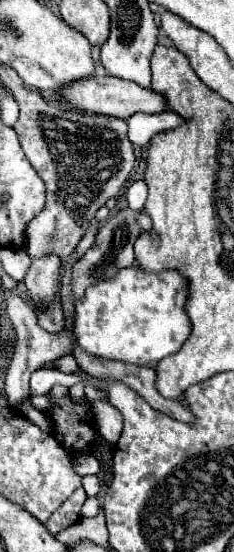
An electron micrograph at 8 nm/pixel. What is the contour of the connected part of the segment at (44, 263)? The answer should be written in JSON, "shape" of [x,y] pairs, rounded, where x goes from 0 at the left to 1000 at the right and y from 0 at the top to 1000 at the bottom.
{"shape":[[[235,460],[141,467],[107,500],[107,518],[158,554],[201,554],[244,525],[244,489],[261,471]]]}

